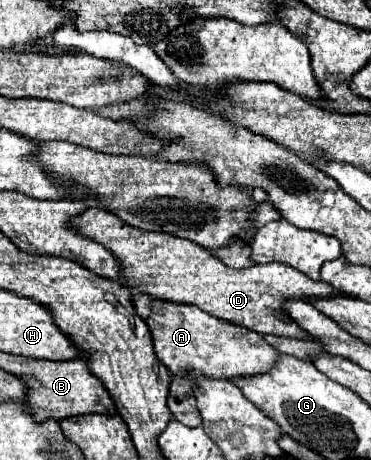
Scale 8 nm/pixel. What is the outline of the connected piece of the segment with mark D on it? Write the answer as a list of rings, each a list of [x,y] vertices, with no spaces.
[[[87,208],[75,222],[81,234],[91,240],[101,242],[105,248],[115,252],[117,260],[123,264],[123,272],[127,272],[127,284],[139,288],[143,294],[179,302],[179,304],[193,304],[203,312],[209,312],[215,318],[251,328],[261,334],[273,336],[289,336],[299,340],[315,340],[309,332],[303,332],[295,320],[289,320],[285,312],[287,300],[307,300],[313,298],[327,298],[327,296],[347,296],[331,284],[323,280],[315,282],[303,276],[303,272],[281,264],[253,264],[249,268],[233,270],[231,266],[223,264],[217,256],[213,256],[207,248],[177,238],[165,232],[145,232],[139,228],[131,228],[123,220],[119,220],[113,212],[103,208]]]

